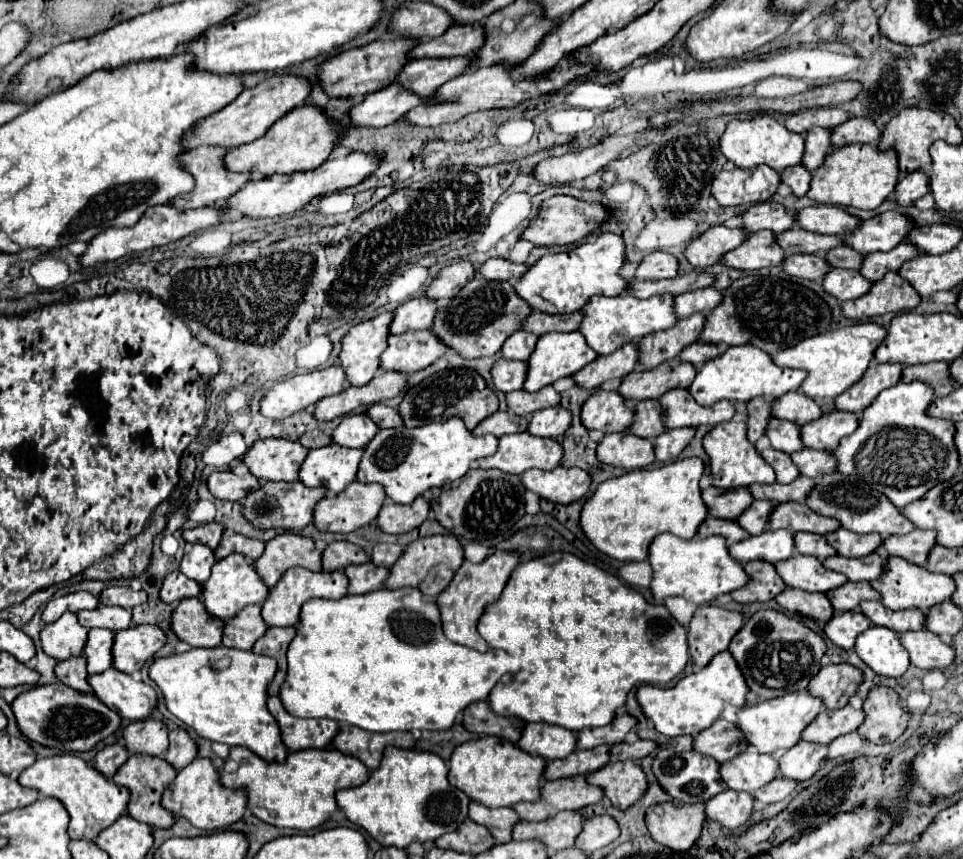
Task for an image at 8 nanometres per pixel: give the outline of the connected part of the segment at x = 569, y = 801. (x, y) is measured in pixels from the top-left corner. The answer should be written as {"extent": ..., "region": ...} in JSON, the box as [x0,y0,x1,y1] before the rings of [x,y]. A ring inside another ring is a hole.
{"extent":[512,776,604,822],"region":[[[572,776],[544,782],[538,802],[520,802],[512,808],[516,810],[520,820],[540,822],[552,818],[562,810],[582,810],[584,806],[594,804],[600,798],[604,798],[604,792],[600,792],[600,788],[588,786],[584,776]]]}

